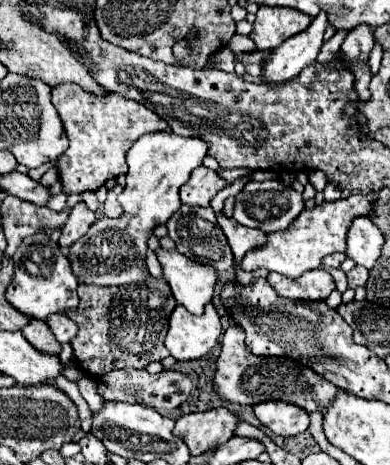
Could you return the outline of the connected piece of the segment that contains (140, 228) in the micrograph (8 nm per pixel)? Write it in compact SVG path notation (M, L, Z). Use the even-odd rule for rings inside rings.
M150 133L142 135L126 153L128 173L126 187L118 195L124 203L124 215L114 221L96 221L86 237L70 245L70 267L80 283L86 285L124 285L150 279L146 267L148 237L154 227L164 225L180 207L178 189L188 181L190 173L202 165L208 145L196 137L180 137L176 133Z

